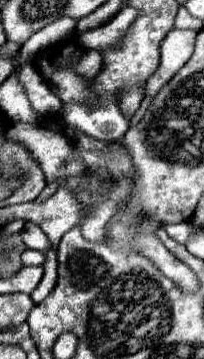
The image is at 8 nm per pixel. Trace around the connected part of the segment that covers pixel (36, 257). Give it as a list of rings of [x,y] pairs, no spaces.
[[[27,249],[27,251],[21,255],[21,259],[23,259],[23,265],[43,265],[43,263],[45,263],[45,253]]]

